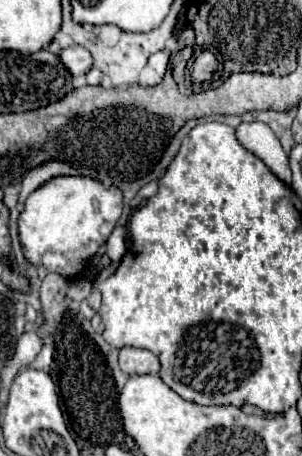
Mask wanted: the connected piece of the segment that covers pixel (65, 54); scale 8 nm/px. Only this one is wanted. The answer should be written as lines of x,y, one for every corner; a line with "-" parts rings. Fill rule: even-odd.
69,46
69,48
61,50
59,56
61,56
61,62
69,68
69,72
73,76
83,76
93,66
93,56
83,46

